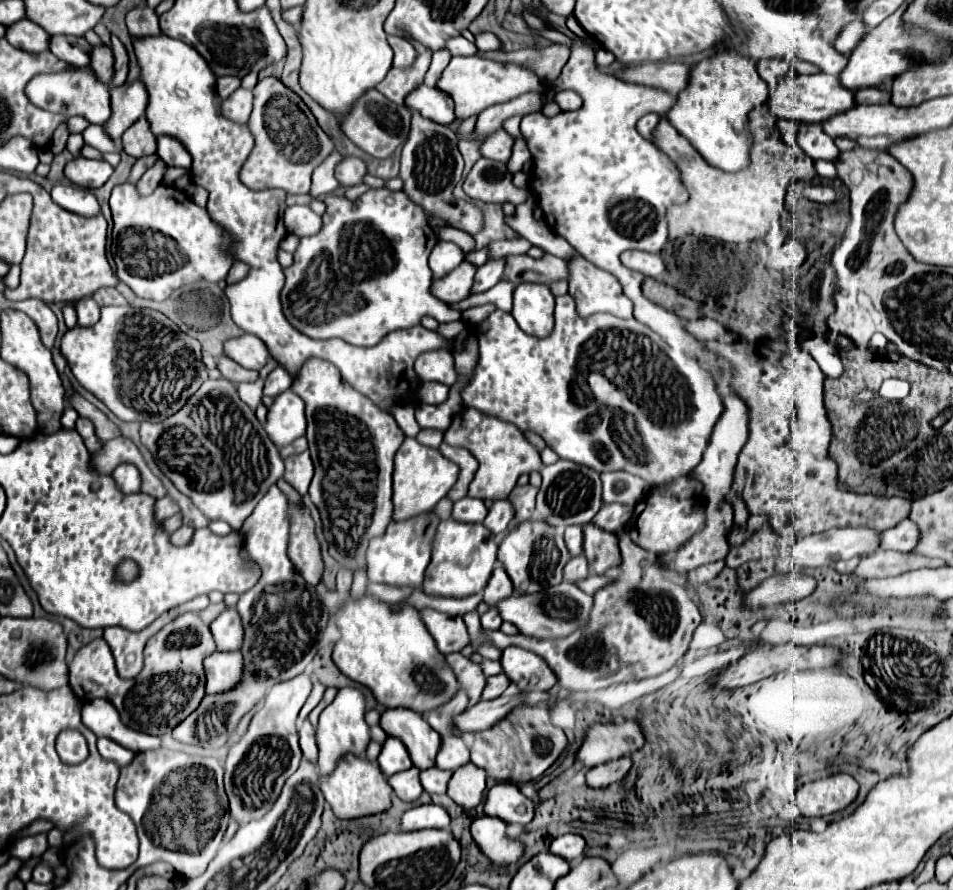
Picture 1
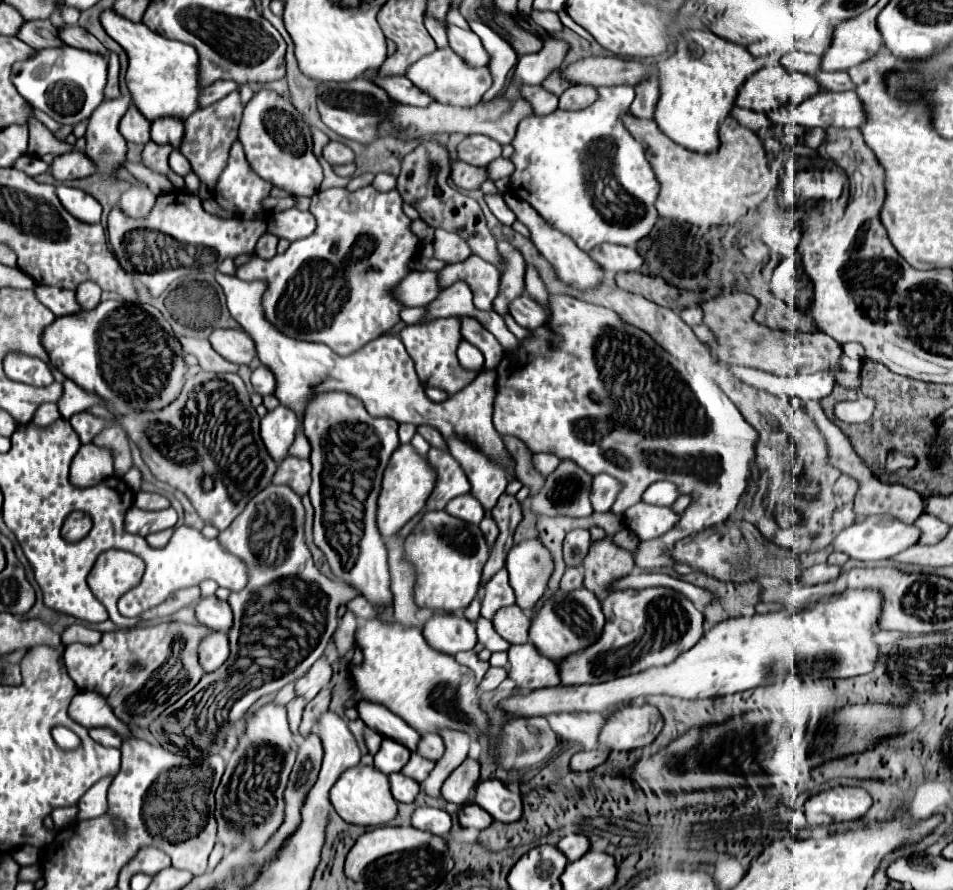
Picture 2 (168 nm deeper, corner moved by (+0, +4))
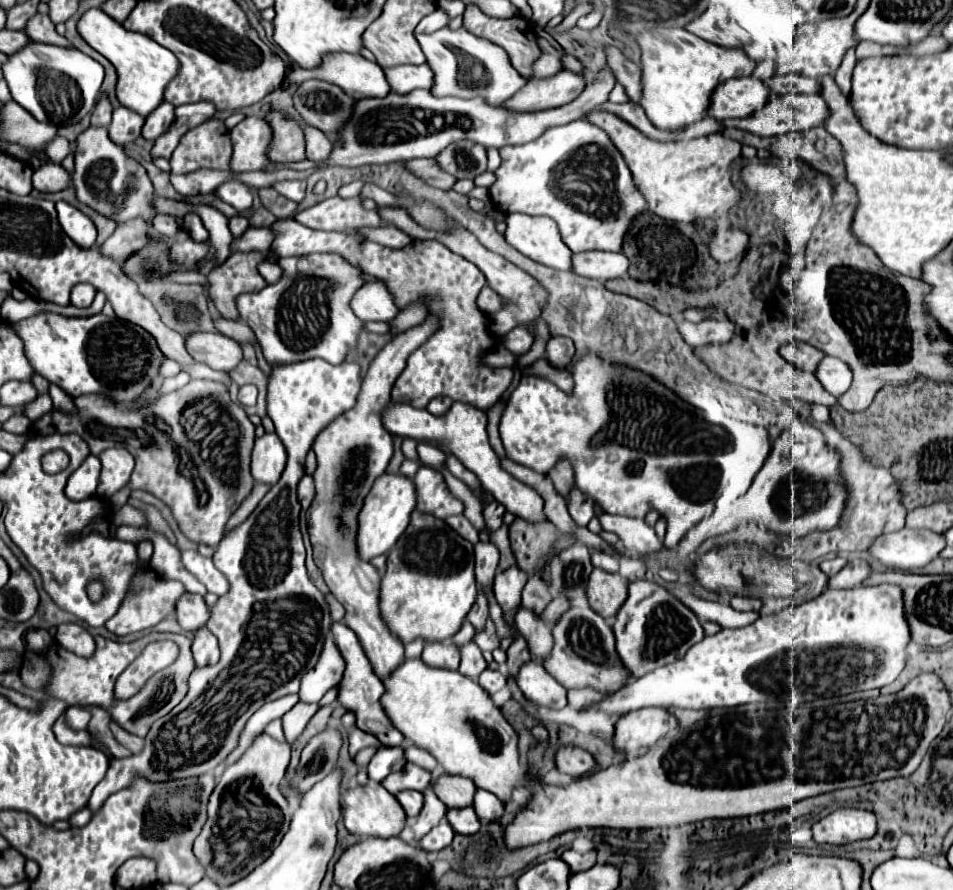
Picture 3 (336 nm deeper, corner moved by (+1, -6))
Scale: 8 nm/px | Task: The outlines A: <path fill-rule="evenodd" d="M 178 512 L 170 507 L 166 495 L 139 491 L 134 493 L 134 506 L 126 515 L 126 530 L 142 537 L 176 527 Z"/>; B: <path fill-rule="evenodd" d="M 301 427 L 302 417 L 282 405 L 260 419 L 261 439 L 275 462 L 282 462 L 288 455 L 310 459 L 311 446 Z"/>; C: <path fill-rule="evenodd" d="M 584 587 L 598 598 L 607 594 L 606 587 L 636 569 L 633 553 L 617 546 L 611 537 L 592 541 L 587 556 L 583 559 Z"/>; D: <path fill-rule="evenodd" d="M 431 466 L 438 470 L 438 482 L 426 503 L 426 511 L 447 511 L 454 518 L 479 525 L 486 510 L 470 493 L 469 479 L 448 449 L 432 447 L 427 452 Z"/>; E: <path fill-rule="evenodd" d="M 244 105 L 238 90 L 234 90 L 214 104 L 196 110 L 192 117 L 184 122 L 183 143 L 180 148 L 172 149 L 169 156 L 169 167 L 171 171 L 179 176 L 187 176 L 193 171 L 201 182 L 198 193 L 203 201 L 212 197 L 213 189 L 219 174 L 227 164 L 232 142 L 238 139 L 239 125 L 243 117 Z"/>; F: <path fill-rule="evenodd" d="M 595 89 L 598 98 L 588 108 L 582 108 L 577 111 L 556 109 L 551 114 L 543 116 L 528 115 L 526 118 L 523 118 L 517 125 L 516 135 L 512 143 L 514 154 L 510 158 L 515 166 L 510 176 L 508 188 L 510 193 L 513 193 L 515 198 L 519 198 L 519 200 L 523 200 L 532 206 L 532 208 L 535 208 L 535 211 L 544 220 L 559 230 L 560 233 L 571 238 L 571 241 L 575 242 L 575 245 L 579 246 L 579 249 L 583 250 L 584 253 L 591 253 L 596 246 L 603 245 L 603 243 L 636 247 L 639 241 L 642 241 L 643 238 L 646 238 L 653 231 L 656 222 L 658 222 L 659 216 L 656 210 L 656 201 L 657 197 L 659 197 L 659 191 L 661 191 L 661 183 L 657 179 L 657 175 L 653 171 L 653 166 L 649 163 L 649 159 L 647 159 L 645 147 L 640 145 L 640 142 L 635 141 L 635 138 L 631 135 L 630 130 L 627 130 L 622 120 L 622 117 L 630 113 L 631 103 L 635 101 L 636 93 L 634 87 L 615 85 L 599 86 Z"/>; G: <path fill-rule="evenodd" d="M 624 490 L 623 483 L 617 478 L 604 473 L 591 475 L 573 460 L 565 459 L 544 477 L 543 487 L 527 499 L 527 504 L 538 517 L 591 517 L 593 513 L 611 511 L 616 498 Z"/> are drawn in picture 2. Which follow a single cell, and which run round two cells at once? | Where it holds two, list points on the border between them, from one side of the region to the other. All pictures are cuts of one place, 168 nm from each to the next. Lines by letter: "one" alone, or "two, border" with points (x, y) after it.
A: two, border (134, 506), (148, 510), (169, 507)
B: two, border (300, 427), (288, 447), (288, 454)
C: one
D: two, border (469, 493), (462, 493), (453, 497), (446, 504), (444, 510)
E: two, border (178, 148), (178, 151), (190, 163), (192, 170)
F: one
G: two, border (594, 475), (589, 494), (594, 512)

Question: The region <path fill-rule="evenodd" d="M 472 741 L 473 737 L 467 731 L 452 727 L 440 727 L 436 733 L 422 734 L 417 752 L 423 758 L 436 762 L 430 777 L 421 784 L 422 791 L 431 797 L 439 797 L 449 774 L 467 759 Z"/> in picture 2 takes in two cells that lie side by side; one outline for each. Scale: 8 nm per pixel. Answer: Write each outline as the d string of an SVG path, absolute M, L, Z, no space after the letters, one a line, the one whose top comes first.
M440 727L437 733L445 743L446 753L437 761L427 781L421 784L422 791L431 797L439 797L449 774L467 759L473 741L467 731L454 730L452 727Z
M429 732L422 734L422 741L419 741L417 752L423 758L437 763L445 755L446 747L439 733Z

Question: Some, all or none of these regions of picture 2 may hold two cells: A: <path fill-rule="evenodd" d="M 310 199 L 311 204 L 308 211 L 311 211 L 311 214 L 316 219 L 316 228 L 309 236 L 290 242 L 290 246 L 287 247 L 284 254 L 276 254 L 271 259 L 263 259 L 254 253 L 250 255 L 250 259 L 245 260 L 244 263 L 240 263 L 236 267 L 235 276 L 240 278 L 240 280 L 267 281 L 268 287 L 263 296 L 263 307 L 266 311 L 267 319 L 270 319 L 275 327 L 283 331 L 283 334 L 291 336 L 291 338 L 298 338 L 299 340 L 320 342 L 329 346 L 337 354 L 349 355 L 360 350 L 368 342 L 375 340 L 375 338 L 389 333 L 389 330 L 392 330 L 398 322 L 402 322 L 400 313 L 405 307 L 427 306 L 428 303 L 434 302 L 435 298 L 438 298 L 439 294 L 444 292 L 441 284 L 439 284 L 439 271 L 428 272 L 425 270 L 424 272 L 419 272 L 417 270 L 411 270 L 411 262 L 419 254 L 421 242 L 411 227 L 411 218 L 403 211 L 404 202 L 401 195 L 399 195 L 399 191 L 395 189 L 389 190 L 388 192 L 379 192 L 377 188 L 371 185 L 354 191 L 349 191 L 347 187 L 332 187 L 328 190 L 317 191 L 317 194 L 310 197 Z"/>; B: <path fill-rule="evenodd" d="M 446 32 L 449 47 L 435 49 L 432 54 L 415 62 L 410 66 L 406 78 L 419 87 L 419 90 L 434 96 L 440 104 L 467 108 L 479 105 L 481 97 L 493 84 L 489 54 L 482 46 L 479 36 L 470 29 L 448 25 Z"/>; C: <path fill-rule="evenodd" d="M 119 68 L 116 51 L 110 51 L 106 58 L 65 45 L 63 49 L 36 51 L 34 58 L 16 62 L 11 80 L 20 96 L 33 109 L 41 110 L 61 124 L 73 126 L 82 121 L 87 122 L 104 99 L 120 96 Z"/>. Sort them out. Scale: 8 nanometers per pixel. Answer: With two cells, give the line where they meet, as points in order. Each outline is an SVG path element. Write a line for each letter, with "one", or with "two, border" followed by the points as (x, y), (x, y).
A: two, border (414, 271), (411, 271), (396, 289), (396, 295), (406, 306)
B: two, border (449, 47), (473, 66), (488, 65)
C: two, border (107, 58), (107, 77), (103, 88), (105, 98)

